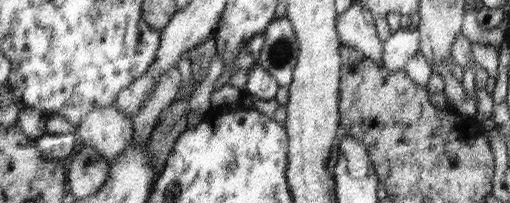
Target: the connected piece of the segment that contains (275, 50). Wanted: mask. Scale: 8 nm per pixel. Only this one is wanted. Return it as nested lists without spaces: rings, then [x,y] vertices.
[[[287,17],[273,19],[264,32],[265,42],[257,64],[267,69],[280,86],[292,82],[294,66],[297,62],[299,43],[293,32],[293,25]]]

